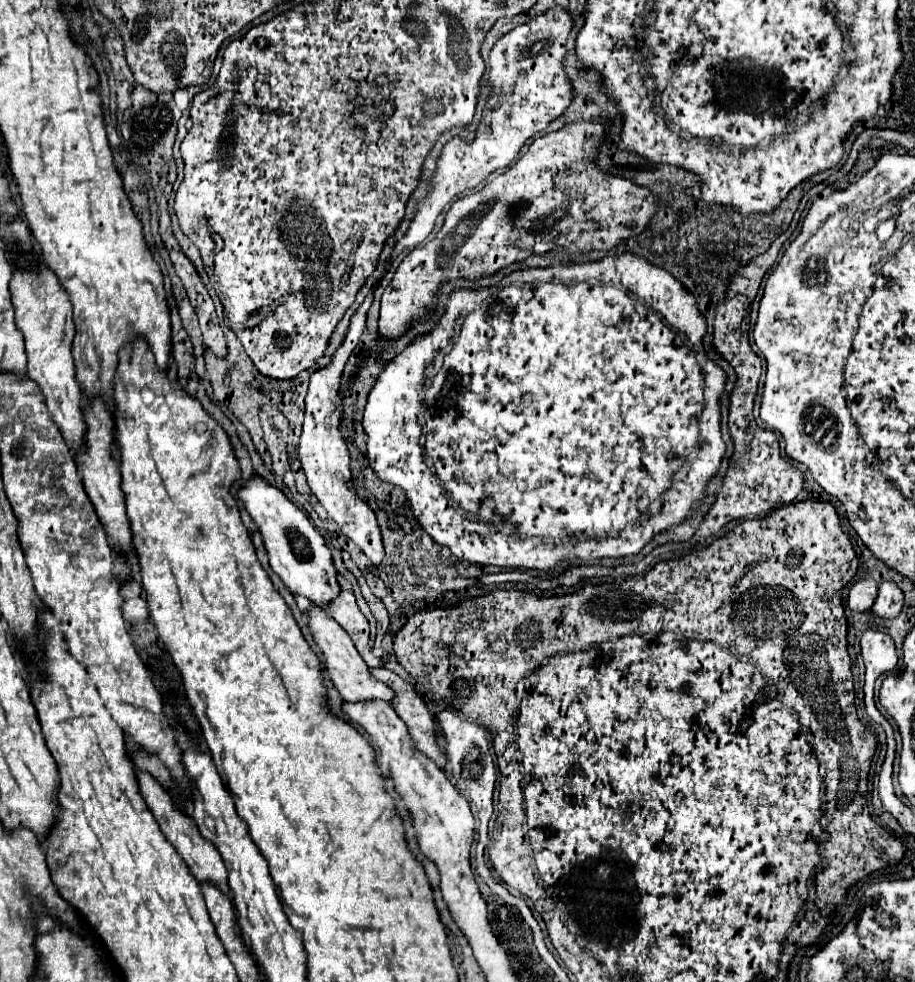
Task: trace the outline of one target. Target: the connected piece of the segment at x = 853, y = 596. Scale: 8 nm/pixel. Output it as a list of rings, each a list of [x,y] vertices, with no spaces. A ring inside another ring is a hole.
[[[863,578],[859,582],[855,582],[849,588],[847,594],[847,606],[855,612],[865,612],[871,608],[871,604],[875,602],[875,592],[877,592],[877,584],[873,578]]]

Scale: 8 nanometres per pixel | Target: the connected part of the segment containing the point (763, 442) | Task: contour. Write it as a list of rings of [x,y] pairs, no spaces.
[[[773,246],[765,256],[757,256],[751,264],[741,268],[733,278],[731,278],[731,288],[727,294],[725,304],[717,308],[717,320],[715,320],[715,330],[713,330],[713,346],[717,352],[723,354],[723,358],[735,368],[737,372],[737,386],[731,394],[731,408],[729,408],[729,430],[735,440],[735,452],[731,456],[729,472],[723,484],[723,490],[717,494],[717,500],[709,514],[705,516],[703,524],[695,532],[695,536],[685,544],[685,548],[695,548],[703,542],[707,542],[711,536],[717,536],[723,526],[729,522],[739,522],[743,518],[763,518],[775,510],[775,506],[791,504],[797,494],[803,490],[803,472],[787,464],[781,458],[779,452],[779,442],[777,436],[767,430],[757,426],[753,418],[753,402],[757,396],[757,386],[759,386],[759,376],[762,373],[761,358],[751,350],[749,338],[747,338],[747,328],[749,322],[745,316],[749,314],[749,306],[753,298],[757,296],[759,284],[763,282],[763,276],[767,270],[773,266],[777,258],[777,246]]]

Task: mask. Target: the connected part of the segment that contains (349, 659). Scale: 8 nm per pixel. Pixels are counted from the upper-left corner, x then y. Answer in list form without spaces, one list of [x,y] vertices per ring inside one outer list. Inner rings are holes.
[[[311,604],[309,610],[307,610],[307,620],[309,620],[313,640],[325,656],[325,672],[327,672],[329,680],[333,682],[333,686],[339,690],[343,700],[347,700],[347,702],[359,702],[359,700],[371,700],[371,698],[379,698],[379,700],[385,700],[385,702],[391,700],[393,692],[383,682],[375,680],[369,674],[369,666],[359,656],[349,634],[333,618],[329,618],[329,614],[323,608]]]

